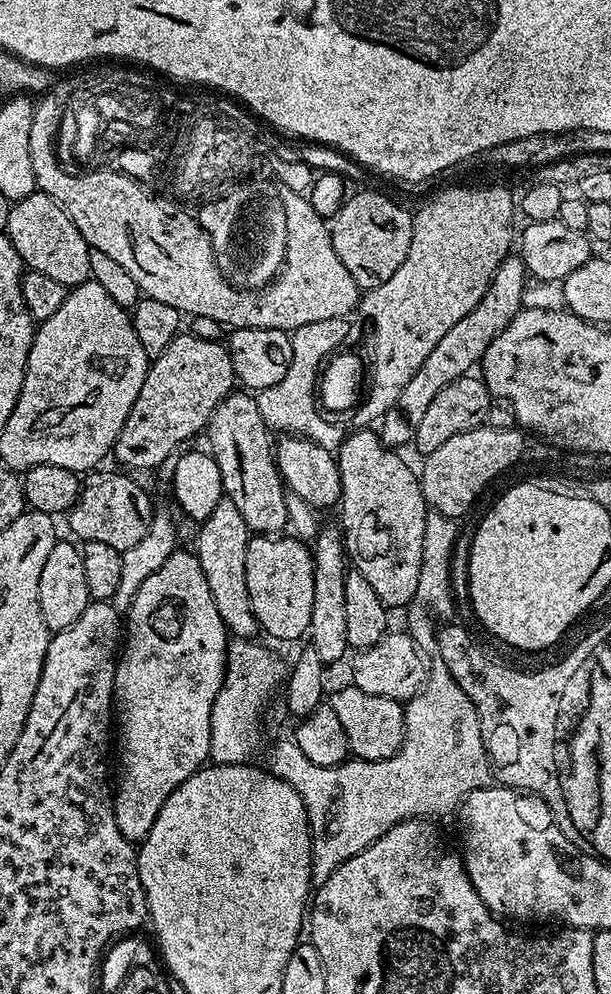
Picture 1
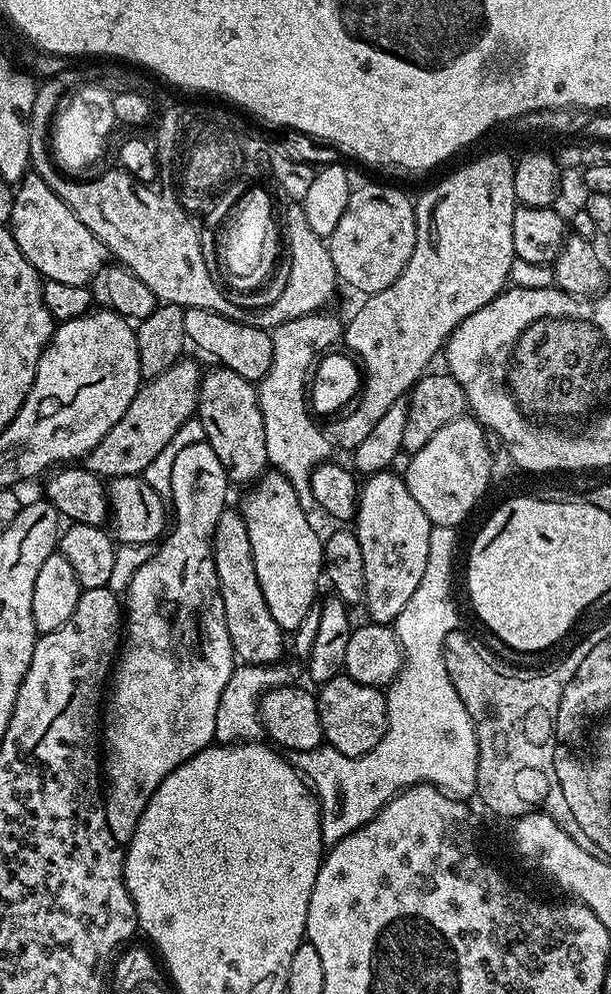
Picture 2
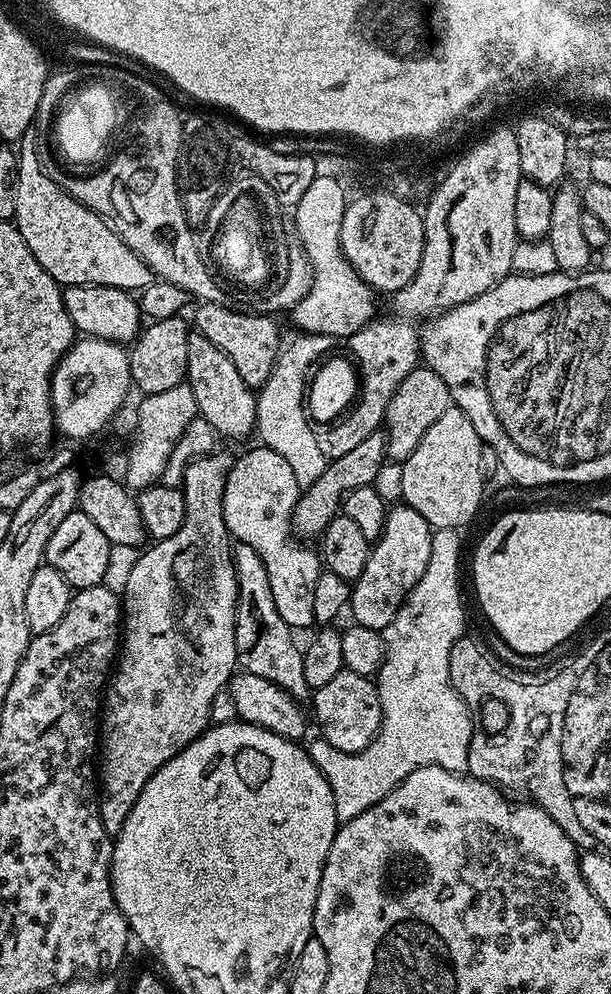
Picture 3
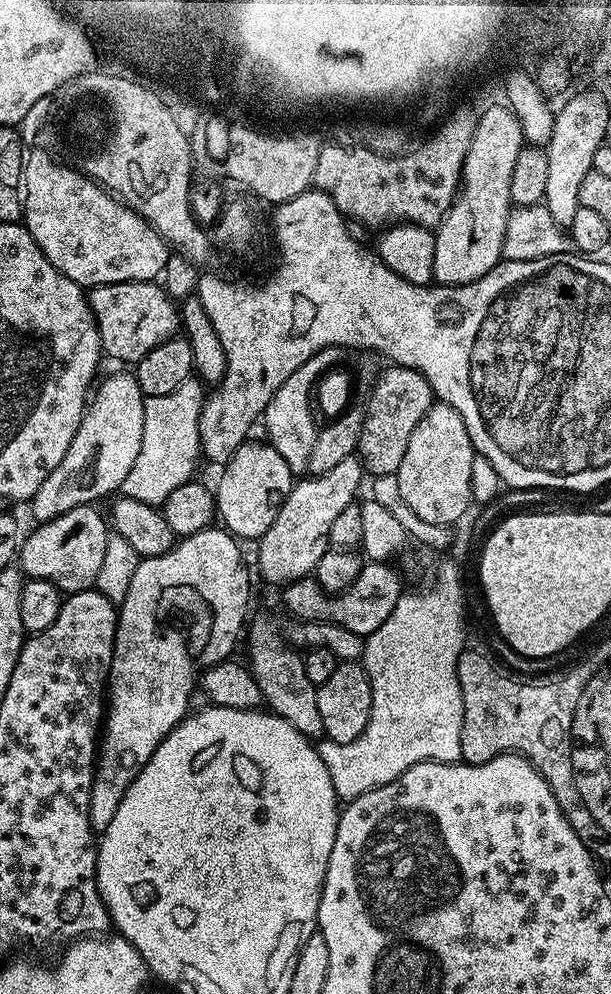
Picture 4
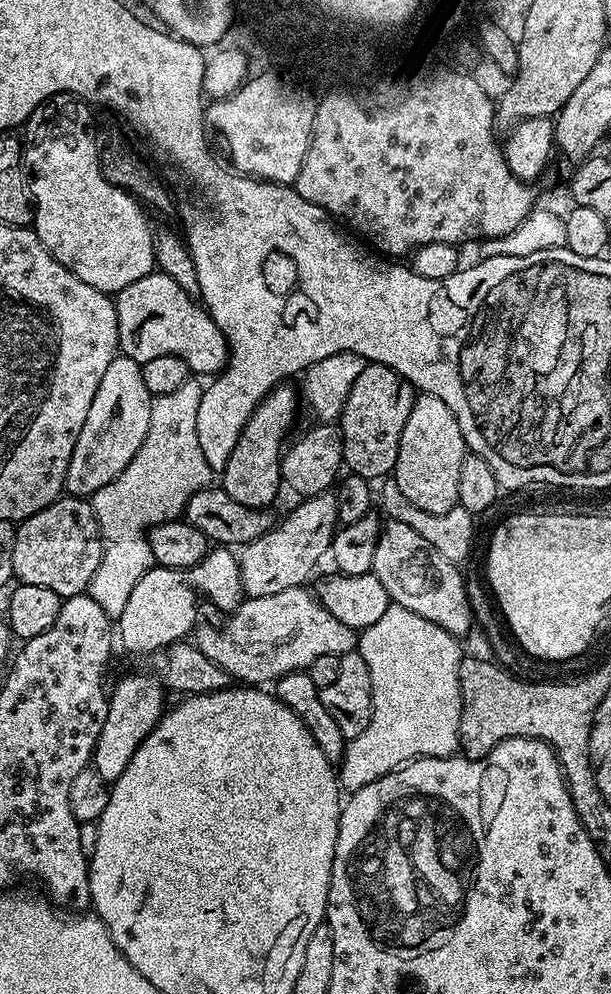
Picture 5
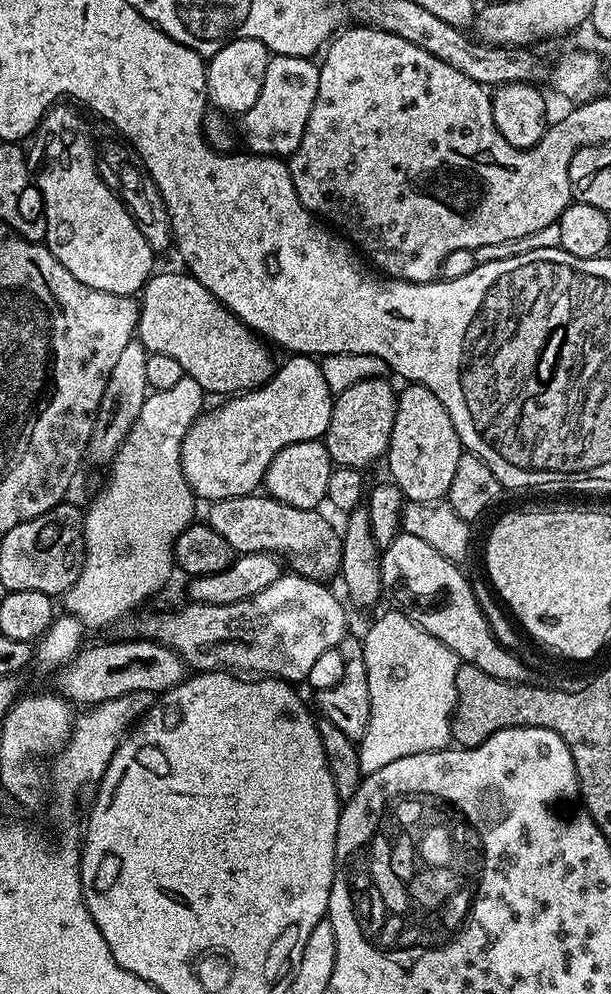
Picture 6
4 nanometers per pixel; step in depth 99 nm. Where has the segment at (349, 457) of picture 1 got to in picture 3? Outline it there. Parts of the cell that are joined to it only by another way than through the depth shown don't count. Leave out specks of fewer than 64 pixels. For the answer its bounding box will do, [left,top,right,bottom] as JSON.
[362,502,433,626]

